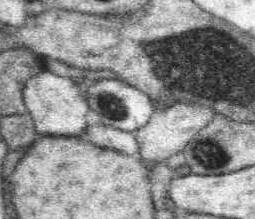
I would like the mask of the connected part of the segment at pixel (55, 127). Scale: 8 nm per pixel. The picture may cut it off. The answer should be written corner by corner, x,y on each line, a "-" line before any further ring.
44,69
26,80
22,97
38,135
75,138
80,137
86,129
86,113
88,113
89,107
87,101
80,94
80,88
70,78
55,75

